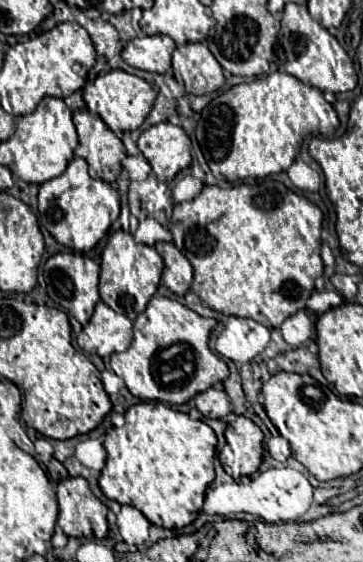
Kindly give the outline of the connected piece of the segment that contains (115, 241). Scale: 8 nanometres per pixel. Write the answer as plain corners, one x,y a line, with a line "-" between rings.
120,193
120,215
117,222
114,223
112,232
109,234
107,240
107,246
105,246
105,250
103,250
103,254
101,254
101,276
99,276
99,296
101,296
101,300
109,306
109,308
113,308
115,312
119,312
119,314
125,314
125,316
129,316
131,320
135,320
137,318
137,314
141,314
143,310
145,310
145,306
147,306
147,302
149,302
149,298
157,292
157,288
159,287
159,280
161,280
161,270
163,270
163,260
161,260
161,256
157,254
157,250
155,248
151,248
151,246
145,246
145,244
137,244
135,240
133,240
133,235
129,230
130,226
130,209
128,205
127,198
127,216
123,216
121,212
123,212
123,202
121,202
121,193

